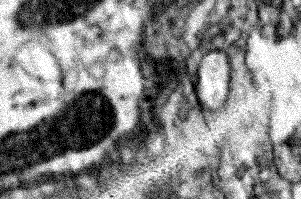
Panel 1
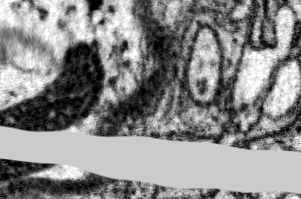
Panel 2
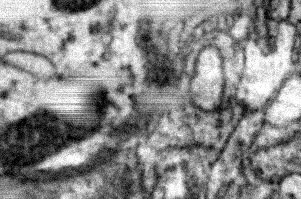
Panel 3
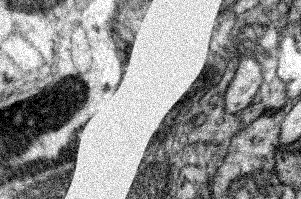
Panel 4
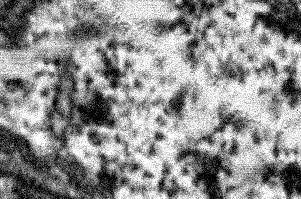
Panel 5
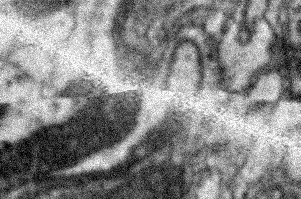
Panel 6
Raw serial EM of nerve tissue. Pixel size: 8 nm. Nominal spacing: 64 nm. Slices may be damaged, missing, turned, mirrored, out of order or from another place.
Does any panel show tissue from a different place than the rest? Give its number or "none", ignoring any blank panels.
5

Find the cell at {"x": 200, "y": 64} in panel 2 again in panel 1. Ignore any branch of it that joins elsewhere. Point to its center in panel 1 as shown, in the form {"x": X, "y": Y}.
{"x": 214, "y": 72}

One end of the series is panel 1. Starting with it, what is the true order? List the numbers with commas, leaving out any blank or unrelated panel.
1, 4, 6, 3, 2

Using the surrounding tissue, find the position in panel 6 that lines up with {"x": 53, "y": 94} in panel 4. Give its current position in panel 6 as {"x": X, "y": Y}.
{"x": 108, "y": 107}

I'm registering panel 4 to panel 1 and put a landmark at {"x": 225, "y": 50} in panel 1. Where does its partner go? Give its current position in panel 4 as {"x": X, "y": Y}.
{"x": 263, "y": 56}

